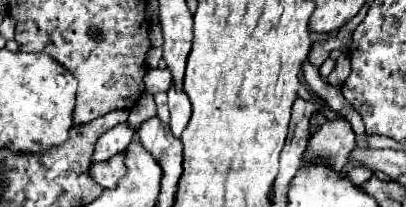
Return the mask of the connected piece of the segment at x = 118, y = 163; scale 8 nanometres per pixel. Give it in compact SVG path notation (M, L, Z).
M118 152L116 156L112 156L106 162L96 162L92 164L92 178L102 186L102 188L114 188L114 184L118 184L118 180L122 178L122 174L126 174L126 164L124 164L126 152Z

